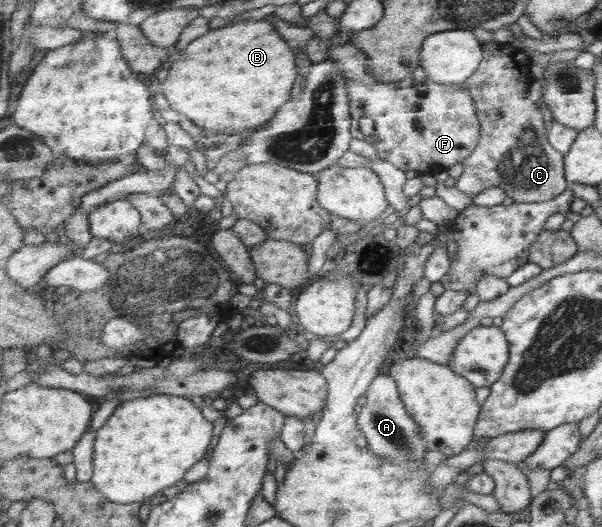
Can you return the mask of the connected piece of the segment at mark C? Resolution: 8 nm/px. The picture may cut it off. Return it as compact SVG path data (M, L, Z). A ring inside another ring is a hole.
M492 40L483 44L484 58L480 68L469 80L466 81L467 89L474 98L477 116L482 126L482 139L474 152L466 159L463 173L456 180L455 187L467 194L474 203L484 189L500 187L507 193L509 202L514 203L539 203L554 200L569 189L571 184L566 180L564 155L551 145L548 137L548 127L543 121L543 111L537 103L525 98L527 78L531 77L528 67L532 61L524 49L512 44L503 44Z

